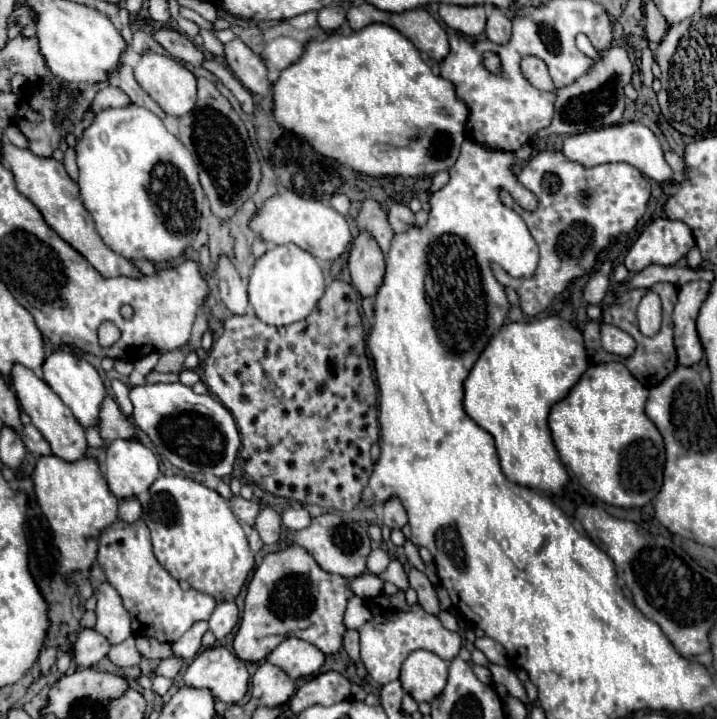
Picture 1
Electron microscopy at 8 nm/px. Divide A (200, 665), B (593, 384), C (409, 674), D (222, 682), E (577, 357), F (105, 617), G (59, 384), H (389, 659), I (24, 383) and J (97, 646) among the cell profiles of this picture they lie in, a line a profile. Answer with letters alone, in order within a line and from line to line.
A D
B
C
E
F
G
H
I
J

